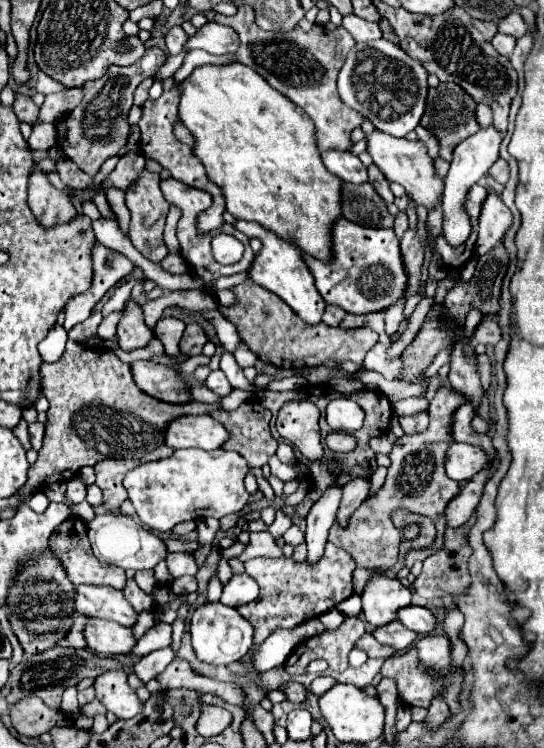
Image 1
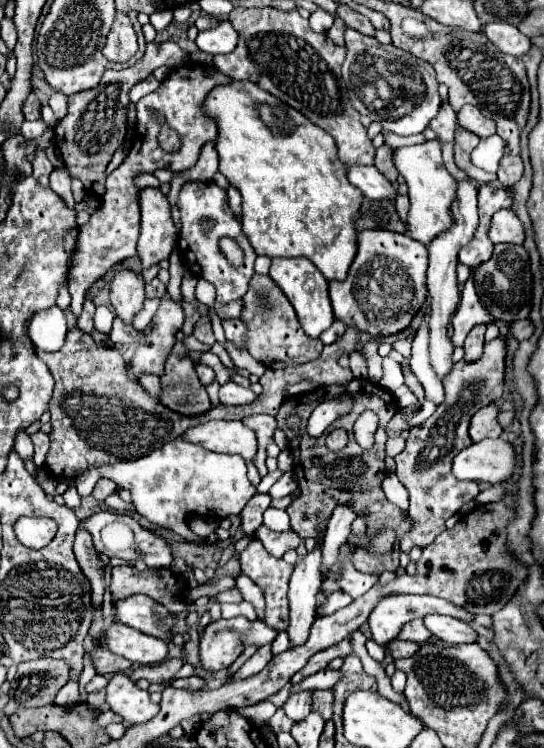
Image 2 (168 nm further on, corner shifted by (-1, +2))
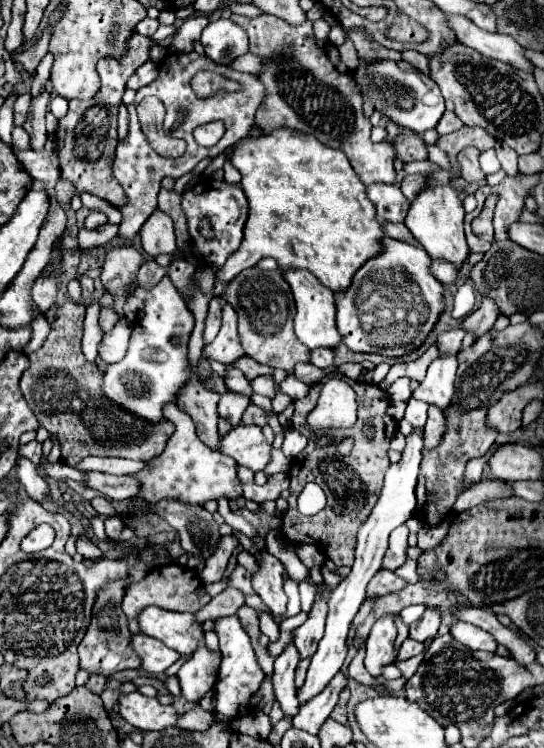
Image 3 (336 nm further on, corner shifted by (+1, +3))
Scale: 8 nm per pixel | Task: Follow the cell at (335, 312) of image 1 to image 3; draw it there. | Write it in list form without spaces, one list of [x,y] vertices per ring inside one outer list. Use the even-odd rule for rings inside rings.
[[[314,349],[310,351],[310,363],[320,367],[320,369],[328,369],[334,361],[334,351],[332,349]]]

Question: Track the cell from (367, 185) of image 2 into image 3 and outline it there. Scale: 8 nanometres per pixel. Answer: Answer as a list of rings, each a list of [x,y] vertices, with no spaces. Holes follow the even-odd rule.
[[[376,183],[376,185],[368,185],[366,193],[368,193],[370,201],[376,205],[378,221],[386,221],[386,223],[402,223],[404,221],[410,203],[402,195],[400,187]]]

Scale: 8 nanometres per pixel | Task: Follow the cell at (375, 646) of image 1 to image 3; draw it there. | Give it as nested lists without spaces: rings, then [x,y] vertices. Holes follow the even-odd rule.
[[[408,637],[408,639],[402,643],[400,651],[398,651],[398,659],[400,659],[400,661],[404,661],[404,659],[410,659],[410,657],[414,657],[414,655],[422,653],[422,651],[424,651],[424,645]]]

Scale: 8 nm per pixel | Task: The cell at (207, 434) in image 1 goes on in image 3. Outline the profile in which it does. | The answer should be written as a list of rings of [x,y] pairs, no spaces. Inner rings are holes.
[[[238,425],[226,437],[220,437],[220,453],[230,455],[238,465],[262,471],[272,459],[272,445],[256,425]]]

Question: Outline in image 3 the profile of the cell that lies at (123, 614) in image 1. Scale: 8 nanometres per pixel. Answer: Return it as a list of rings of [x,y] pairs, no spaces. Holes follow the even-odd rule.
[[[148,607],[138,617],[140,629],[162,641],[180,655],[192,655],[204,637],[202,623],[194,613],[174,613],[158,607]]]

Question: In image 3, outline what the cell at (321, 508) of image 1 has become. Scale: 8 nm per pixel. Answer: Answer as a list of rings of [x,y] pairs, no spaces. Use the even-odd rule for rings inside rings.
[[[292,643],[286,647],[286,651],[274,663],[274,675],[272,675],[274,693],[276,693],[276,701],[280,703],[286,717],[294,717],[300,709],[300,701],[296,701],[296,685],[294,685],[294,669],[296,669],[298,661],[300,661],[300,657]]]

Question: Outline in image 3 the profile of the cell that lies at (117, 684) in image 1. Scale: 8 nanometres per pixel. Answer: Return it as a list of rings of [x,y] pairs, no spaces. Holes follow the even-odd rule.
[[[138,691],[120,699],[120,715],[142,731],[162,731],[166,727],[174,727],[178,721],[174,707],[160,705],[156,697],[144,697]]]

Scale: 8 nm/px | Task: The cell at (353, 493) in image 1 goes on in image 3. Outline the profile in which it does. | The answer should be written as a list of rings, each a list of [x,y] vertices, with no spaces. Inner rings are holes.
[[[322,595],[314,603],[314,609],[310,611],[308,621],[294,631],[294,645],[300,653],[300,659],[312,657],[312,653],[316,653],[316,645],[324,635],[324,623],[326,623],[326,611],[328,611],[326,601],[328,601],[328,595]]]

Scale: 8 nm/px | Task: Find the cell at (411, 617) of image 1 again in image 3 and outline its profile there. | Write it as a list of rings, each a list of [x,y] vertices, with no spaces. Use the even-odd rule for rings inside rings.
[[[458,621],[458,623],[454,623],[450,633],[454,635],[456,641],[460,641],[462,645],[466,645],[470,649],[482,649],[482,651],[492,651],[492,653],[496,653],[496,649],[498,649],[496,639],[488,631],[476,627],[476,625]]]

